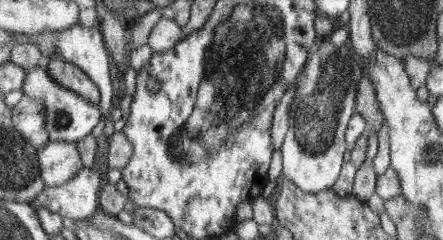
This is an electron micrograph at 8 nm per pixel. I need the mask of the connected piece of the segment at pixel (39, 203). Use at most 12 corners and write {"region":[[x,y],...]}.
{"region":[[86,168],[32,206],[85,220],[99,208],[102,178]]}

